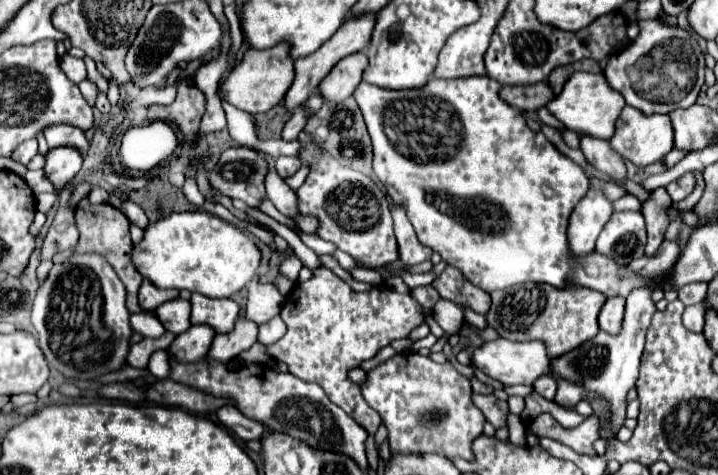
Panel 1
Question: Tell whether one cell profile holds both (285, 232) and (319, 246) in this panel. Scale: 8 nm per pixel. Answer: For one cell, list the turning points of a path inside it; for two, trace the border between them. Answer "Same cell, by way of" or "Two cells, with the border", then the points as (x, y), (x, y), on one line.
Two cells, with the border (295, 231), (301, 238), (302, 242), (319, 256)

